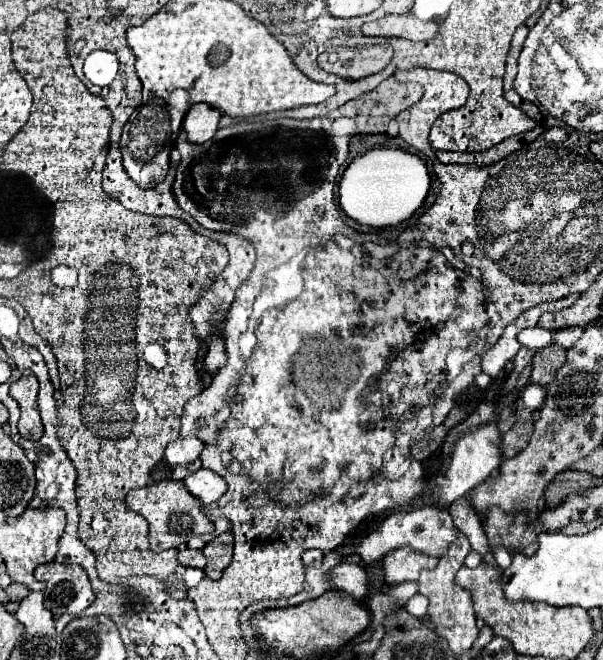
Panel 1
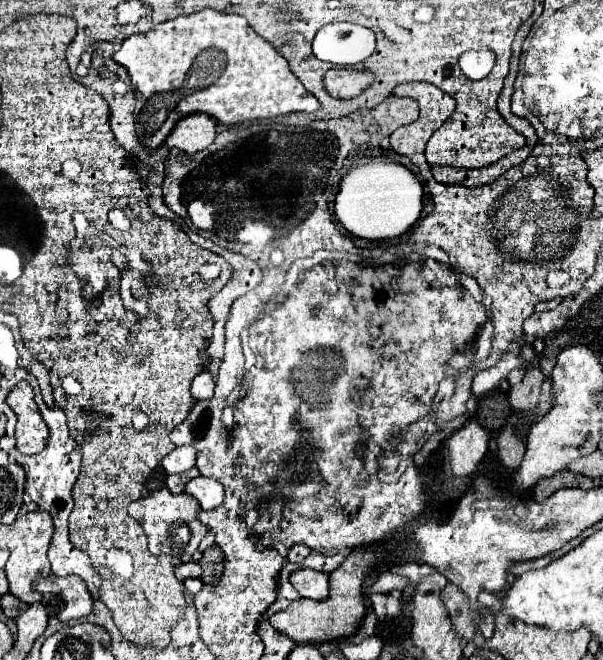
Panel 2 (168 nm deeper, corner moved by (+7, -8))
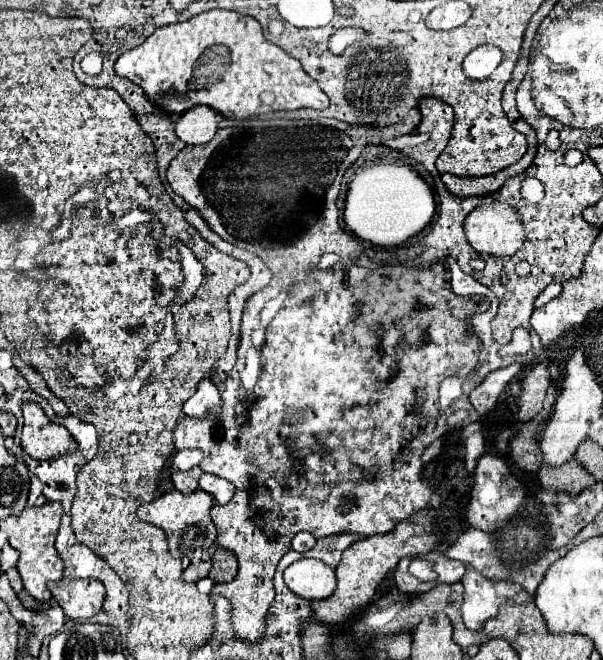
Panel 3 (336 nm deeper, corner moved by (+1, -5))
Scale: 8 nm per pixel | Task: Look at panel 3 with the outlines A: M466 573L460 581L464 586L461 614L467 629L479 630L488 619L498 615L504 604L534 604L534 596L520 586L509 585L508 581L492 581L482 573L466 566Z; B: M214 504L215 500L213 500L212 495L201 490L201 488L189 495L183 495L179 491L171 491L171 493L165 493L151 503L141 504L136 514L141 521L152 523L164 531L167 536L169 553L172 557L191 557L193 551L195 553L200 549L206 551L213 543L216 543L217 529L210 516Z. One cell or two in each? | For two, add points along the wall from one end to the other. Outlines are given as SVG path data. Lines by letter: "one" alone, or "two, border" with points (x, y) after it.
A: one
B: one

